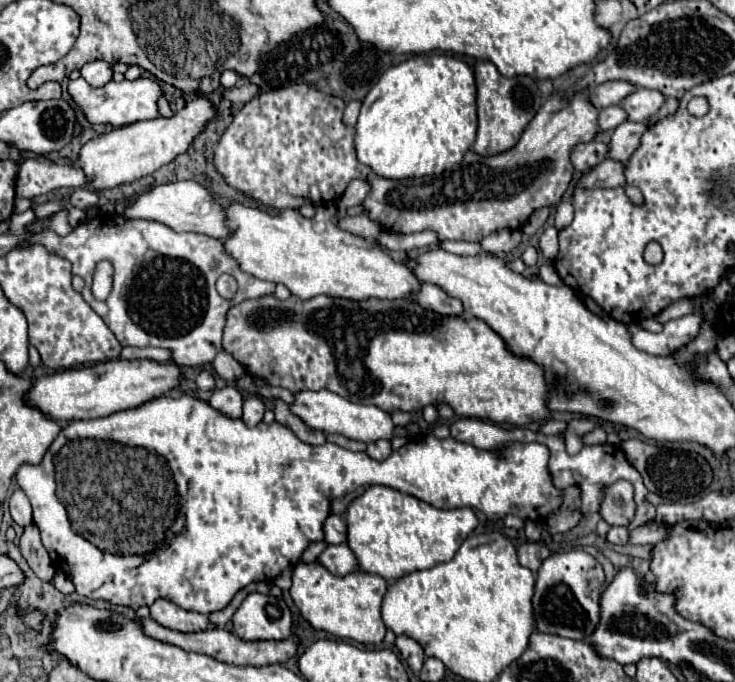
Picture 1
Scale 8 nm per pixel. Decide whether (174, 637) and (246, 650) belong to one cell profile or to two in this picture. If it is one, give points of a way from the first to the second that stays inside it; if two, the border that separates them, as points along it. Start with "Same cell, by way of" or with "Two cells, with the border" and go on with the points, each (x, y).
Same cell, by way of (223, 639)

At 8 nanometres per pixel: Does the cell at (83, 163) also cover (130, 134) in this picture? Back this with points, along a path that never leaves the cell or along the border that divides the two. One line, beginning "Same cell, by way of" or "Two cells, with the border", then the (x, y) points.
Same cell, by way of (106, 160)

